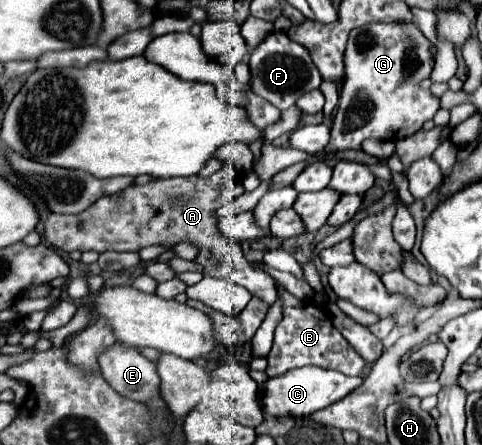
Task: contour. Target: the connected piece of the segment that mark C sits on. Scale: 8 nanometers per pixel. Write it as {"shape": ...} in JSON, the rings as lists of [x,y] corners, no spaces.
{"shape":[[[303,366],[303,368],[293,368],[291,372],[283,374],[283,376],[269,378],[267,382],[263,382],[259,386],[259,402],[261,402],[265,416],[275,416],[275,418],[309,416],[309,414],[323,410],[323,408],[331,406],[333,402],[341,400],[343,396],[347,396],[361,384],[363,384],[361,376],[345,376],[341,372],[323,370],[317,366]]]}

